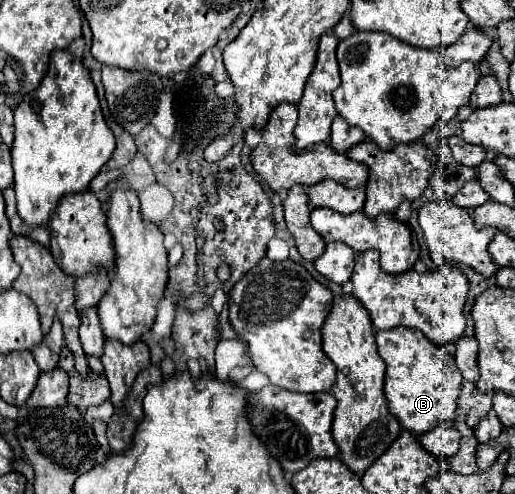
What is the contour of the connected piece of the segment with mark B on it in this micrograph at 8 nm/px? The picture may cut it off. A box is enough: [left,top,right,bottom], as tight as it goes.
[376,327,462,457]

